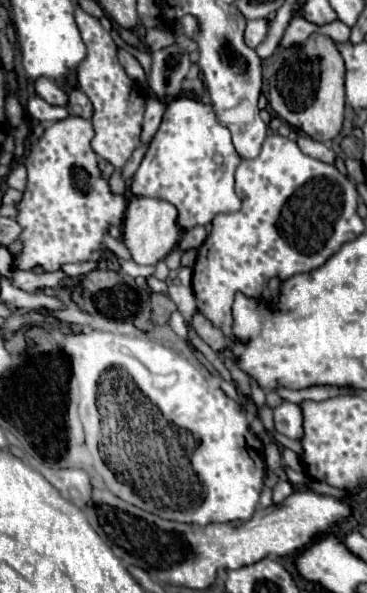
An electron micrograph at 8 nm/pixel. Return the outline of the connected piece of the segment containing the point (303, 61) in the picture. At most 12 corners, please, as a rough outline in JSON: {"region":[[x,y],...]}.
{"region":[[313,33],[263,61],[271,111],[319,143],[339,135],[345,65]]}

